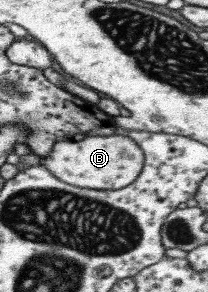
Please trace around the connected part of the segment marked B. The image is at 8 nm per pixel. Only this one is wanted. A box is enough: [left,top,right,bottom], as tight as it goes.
[38,134,143,190]

